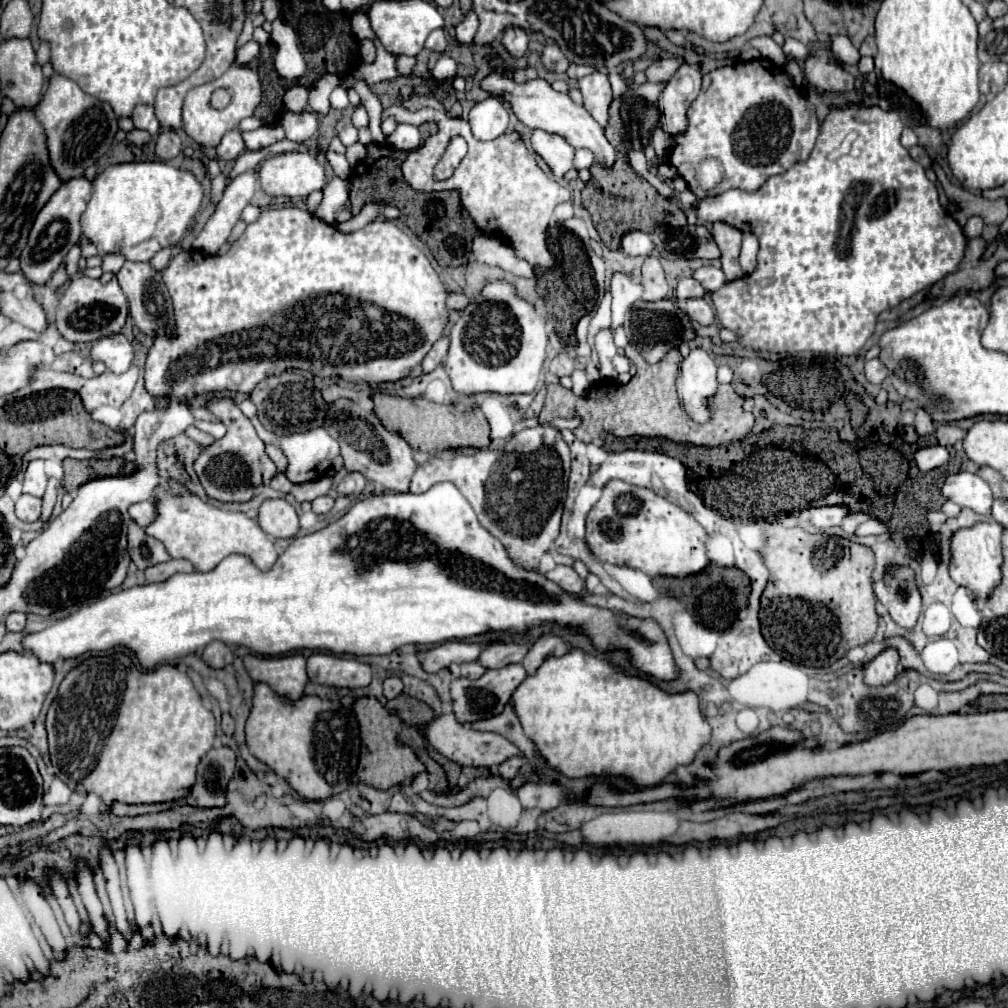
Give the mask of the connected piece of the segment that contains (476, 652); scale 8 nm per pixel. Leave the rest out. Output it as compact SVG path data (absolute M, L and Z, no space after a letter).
M452 640L452 642L444 642L432 650L428 650L424 654L422 666L426 672L438 672L442 668L448 668L450 664L462 664L462 662L474 662L478 660L478 656L482 654L482 650L488 644L484 642L460 642L460 640Z

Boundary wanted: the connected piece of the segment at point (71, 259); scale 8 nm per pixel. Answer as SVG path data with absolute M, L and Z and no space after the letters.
M74 246L66 256L66 272L68 272L68 276L74 276L78 272L78 260L80 260L80 246Z

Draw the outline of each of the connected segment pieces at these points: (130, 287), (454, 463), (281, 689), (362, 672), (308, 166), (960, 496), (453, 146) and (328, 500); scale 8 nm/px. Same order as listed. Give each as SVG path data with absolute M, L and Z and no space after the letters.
M126 260L124 266L116 272L116 278L120 282L120 288L124 290L128 304L130 304L130 316L134 318L136 326L148 334L174 334L174 320L172 320L172 300L170 294L162 282L162 274L154 270L148 262L130 262Z
M536 426L514 434L512 440L502 450L480 450L474 456L462 456L462 454L454 456L444 452L442 456L430 458L428 462L420 464L416 474L412 476L410 492L420 494L426 492L436 482L452 482L472 504L480 524L502 542L512 562L524 570L536 570L542 554L550 550L552 542L560 532L560 516L562 516L562 502L566 498L568 474L570 474L570 450L568 444L562 440L560 430L548 426Z
M302 654L280 658L246 656L244 666L254 682L266 682L278 696L286 700L298 700L308 682L306 658Z
M318 652L308 658L308 676L310 682L318 684L362 688L370 684L372 668L354 658Z
M308 152L270 156L260 164L260 184L268 196L306 198L326 184L322 164Z
M956 472L946 476L942 494L958 506L972 508L980 514L990 514L990 506L994 500L990 486L978 474L972 472Z
M456 136L456 138L450 142L450 146L446 148L440 164L436 166L436 180L444 180L444 178L452 176L452 172L456 170L456 166L460 164L460 160L466 156L466 152L468 152L466 140L460 138L460 136Z
M320 496L312 502L312 512L316 514L326 514L330 508L334 506L334 498L332 496Z

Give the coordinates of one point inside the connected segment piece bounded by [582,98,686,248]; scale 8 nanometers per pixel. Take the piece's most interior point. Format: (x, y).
(619, 200)

